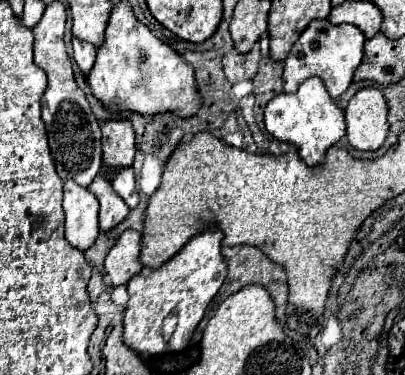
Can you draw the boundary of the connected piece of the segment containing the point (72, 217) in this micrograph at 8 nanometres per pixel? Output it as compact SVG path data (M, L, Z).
M64 181L66 239L78 251L86 251L98 237L98 205L94 193L74 181Z

